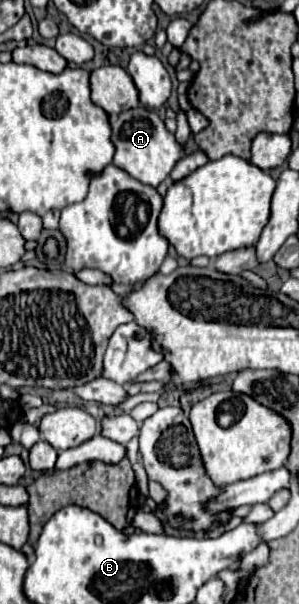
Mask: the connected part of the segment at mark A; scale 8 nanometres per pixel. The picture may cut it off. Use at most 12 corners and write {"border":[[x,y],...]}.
{"border":[[154,110],[112,116],[114,164],[154,188],[184,146]]}

